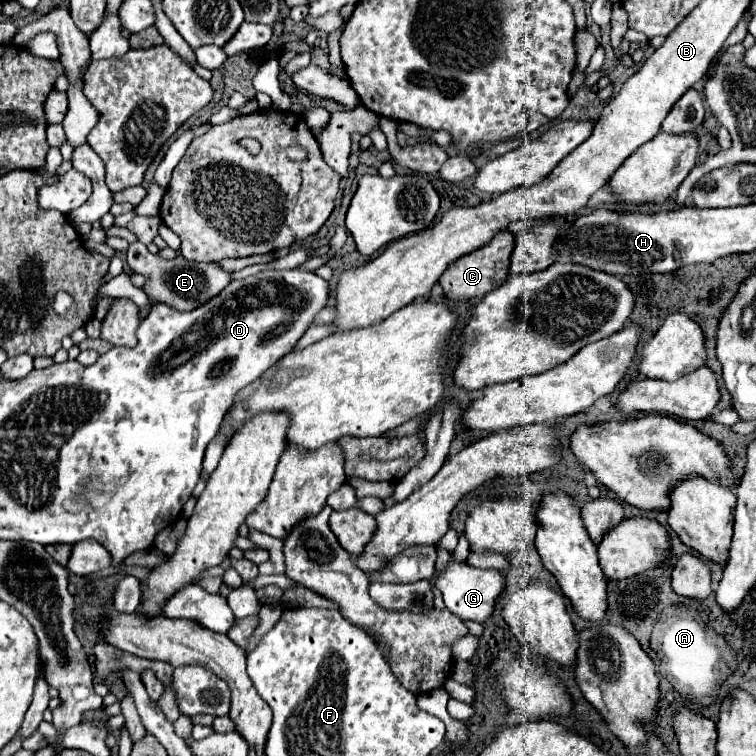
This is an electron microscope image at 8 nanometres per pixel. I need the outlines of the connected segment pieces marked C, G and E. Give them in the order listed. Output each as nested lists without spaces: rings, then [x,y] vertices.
[[[502,229],[484,247],[480,247],[468,255],[462,255],[454,263],[450,263],[446,273],[440,277],[440,285],[446,293],[446,297],[452,301],[482,299],[488,291],[496,289],[500,283],[506,281],[508,271],[510,271],[512,251],[514,251],[514,235],[508,229]]]
[[[452,555],[448,565],[438,573],[436,579],[436,587],[440,589],[446,607],[460,617],[462,621],[476,621],[476,623],[484,623],[492,611],[494,611],[494,601],[496,595],[500,595],[500,591],[504,589],[504,575],[498,569],[478,569],[468,565],[466,561],[456,561],[456,557]]]
[[[140,241],[130,243],[130,247],[126,251],[126,263],[128,263],[130,271],[140,273],[148,279],[142,289],[154,303],[170,305],[176,311],[192,311],[192,309],[200,307],[202,303],[210,301],[212,297],[216,297],[224,287],[228,287],[232,283],[232,273],[222,269],[216,263],[188,261],[182,255],[178,255],[176,259],[164,259],[158,253],[156,255],[150,253],[146,249],[146,245],[142,245]]]

